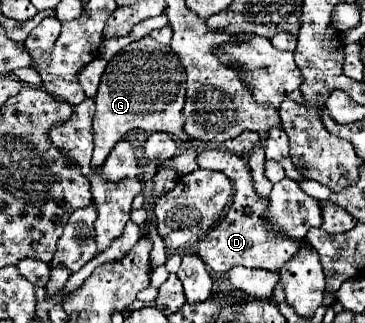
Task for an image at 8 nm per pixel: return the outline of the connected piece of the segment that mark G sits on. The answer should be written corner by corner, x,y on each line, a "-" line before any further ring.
143,37
123,51
119,51
109,63
101,77
99,91
95,95
95,151
91,167
99,169
109,151
117,141
125,137
127,131
145,129
145,131
165,131
173,133
177,139
187,141
189,135
183,131
183,101
185,101
185,69
179,57
167,45
155,43
151,37

